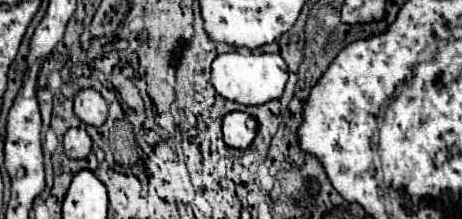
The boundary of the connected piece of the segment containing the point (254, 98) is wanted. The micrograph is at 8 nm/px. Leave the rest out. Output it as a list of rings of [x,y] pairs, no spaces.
[[[231,51],[217,55],[211,67],[211,83],[215,91],[241,105],[263,105],[267,101],[279,99],[287,83],[287,63],[279,53],[253,55],[249,51]]]

